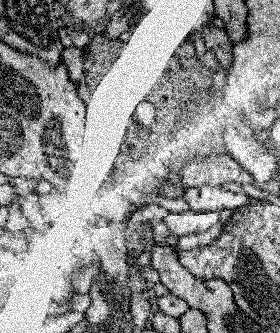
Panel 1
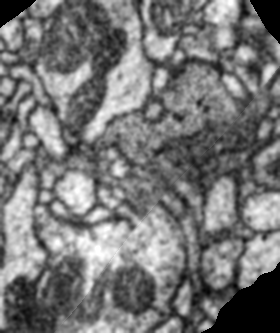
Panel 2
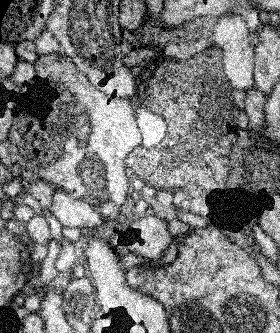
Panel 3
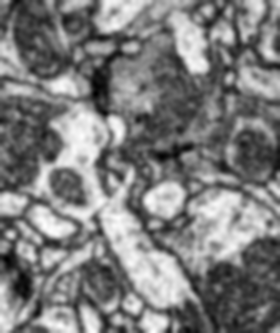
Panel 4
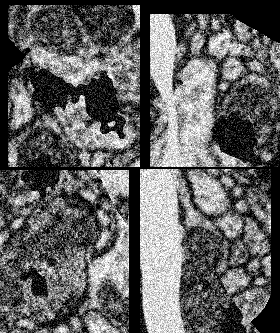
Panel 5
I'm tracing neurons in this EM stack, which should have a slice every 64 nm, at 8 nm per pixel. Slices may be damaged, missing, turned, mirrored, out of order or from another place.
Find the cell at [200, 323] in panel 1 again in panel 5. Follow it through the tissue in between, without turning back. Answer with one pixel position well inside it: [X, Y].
[220, 45]

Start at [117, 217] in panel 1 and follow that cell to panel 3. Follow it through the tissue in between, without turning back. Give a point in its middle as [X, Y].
[70, 212]

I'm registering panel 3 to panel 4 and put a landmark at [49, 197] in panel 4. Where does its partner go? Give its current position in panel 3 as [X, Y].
[69, 185]

